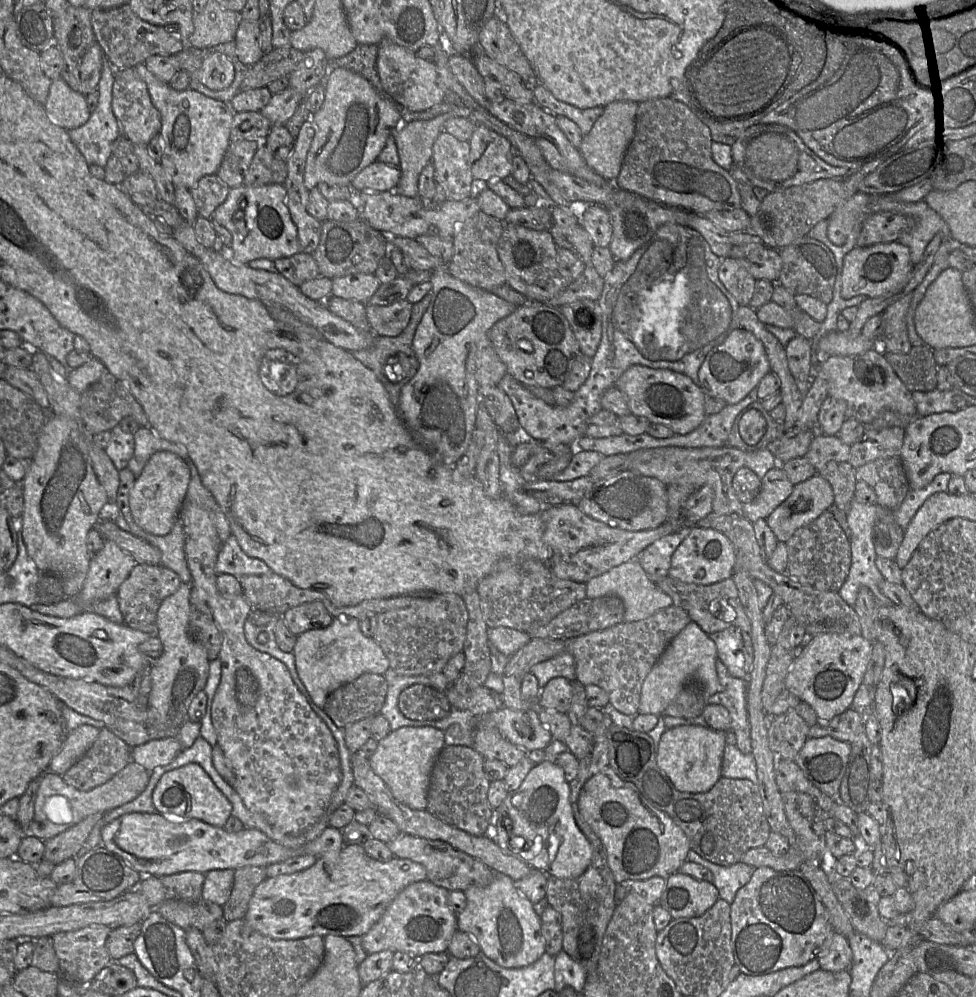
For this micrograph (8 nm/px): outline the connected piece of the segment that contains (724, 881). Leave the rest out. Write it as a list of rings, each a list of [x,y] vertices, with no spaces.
[[[690,849],[687,860],[707,868],[713,875],[712,883],[718,889],[720,898],[731,904],[737,891],[751,878],[754,867],[740,861],[729,866],[721,866],[702,858]]]

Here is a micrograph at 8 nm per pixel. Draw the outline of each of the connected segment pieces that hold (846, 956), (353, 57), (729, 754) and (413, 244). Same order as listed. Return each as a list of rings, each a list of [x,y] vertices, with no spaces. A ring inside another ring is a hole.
[[[832,932],[817,960],[822,970],[848,970],[853,962],[853,953],[847,938],[838,932]]]
[[[358,44],[355,49],[347,55],[330,60],[330,69],[341,67],[357,73],[368,80],[379,94],[388,97],[382,89],[377,72],[377,53],[377,45]]]
[[[726,743],[722,758],[722,776],[748,779],[758,784],[753,754],[745,754],[740,751],[736,744]]]
[[[386,231],[381,233],[387,241],[391,241],[391,244],[402,252],[409,269],[433,271],[436,267],[446,268],[448,263],[444,263],[441,257],[431,255],[415,239],[396,236]]]

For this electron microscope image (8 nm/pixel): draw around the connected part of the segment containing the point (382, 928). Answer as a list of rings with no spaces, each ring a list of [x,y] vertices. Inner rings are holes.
[[[427,879],[406,886],[387,906],[381,918],[362,936],[362,947],[367,955],[391,950],[420,958],[426,953],[447,952],[457,930],[457,914],[448,904],[448,894],[447,889]]]

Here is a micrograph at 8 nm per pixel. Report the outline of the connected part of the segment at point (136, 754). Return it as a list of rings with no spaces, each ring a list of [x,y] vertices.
[[[178,737],[153,739],[132,747],[130,758],[146,770],[152,771],[157,766],[170,763],[182,749]]]

